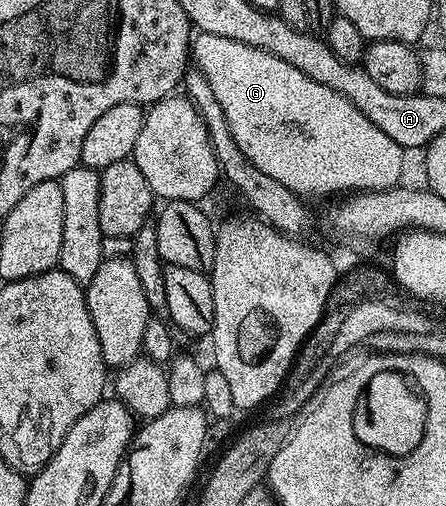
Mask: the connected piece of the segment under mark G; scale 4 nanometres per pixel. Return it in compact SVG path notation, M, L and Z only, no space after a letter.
M197 32L191 38L191 62L203 72L207 84L211 84L215 100L219 100L223 108L223 116L227 116L227 128L231 128L231 136L235 136L235 144L239 144L243 156L247 156L259 172L267 172L271 180L279 180L279 184L291 188L293 194L305 200L329 198L332 194L349 196L354 192L392 190L400 183L397 181L405 170L407 157L405 147L395 144L387 132L379 132L347 96L335 92L335 88L327 88L327 84L319 84L319 80L311 80L311 76L303 76L303 72L287 64L287 60L251 48L251 44L227 40L227 36Z

